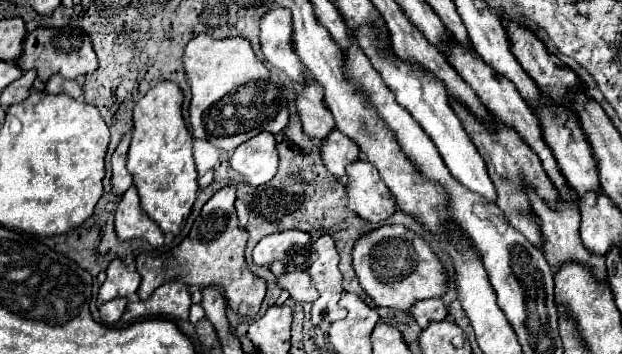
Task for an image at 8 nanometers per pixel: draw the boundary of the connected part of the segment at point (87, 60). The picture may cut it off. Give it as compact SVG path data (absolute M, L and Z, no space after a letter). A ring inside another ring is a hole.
M37 28L35 32L31 32L23 44L23 54L17 60L19 68L23 72L35 68L37 76L47 82L53 74L61 74L63 78L77 78L83 74L91 74L93 70L97 70L97 56L91 44L91 38L87 32L83 32L81 28ZM47 36L49 36L49 48L47 48Z

